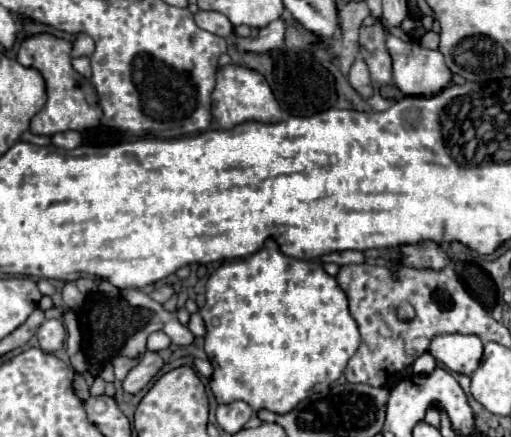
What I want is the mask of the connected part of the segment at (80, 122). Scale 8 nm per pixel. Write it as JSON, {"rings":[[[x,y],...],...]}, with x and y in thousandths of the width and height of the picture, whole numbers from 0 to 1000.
{"rings":[[[74,76],[63,85],[51,85],[35,112],[31,140],[74,158],[90,181],[90,213],[94,231],[82,245],[78,259],[70,259],[59,277],[59,300],[70,309],[106,309],[117,300],[164,300],[192,291],[196,281],[196,245],[188,240],[188,204],[180,204],[176,181],[160,176],[153,162],[145,162],[137,144],[137,117],[141,98],[129,89],[117,89],[98,76]]]}

